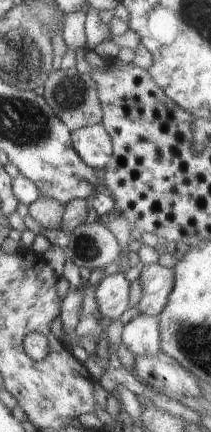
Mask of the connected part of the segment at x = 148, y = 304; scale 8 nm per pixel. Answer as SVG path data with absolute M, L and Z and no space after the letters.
M159 263L144 265L138 278L142 286L142 298L137 304L140 313L148 316L160 315L170 298L174 280L176 280L174 268L165 268Z

